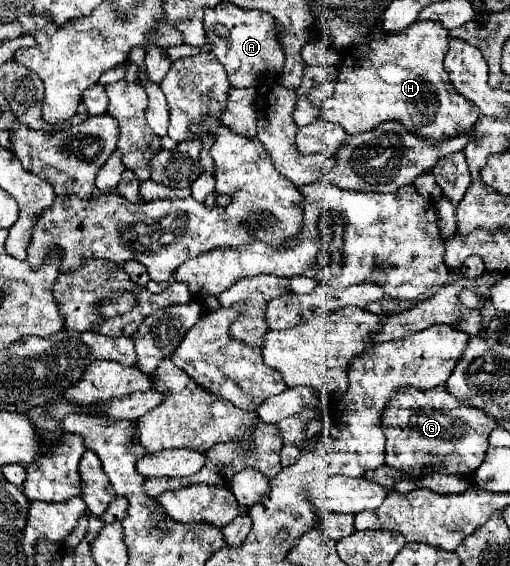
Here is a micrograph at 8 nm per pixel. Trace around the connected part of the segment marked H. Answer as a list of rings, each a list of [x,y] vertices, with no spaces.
[[[416,21],[412,27],[402,29],[400,33],[392,33],[384,39],[368,41],[350,49],[344,55],[342,67],[338,71],[334,95],[322,103],[320,117],[342,125],[348,135],[372,131],[384,121],[400,121],[410,133],[416,133],[424,139],[428,137],[430,141],[444,141],[470,133],[480,115],[480,109],[476,109],[476,105],[456,93],[454,85],[448,81],[448,73],[444,73],[442,61],[448,53],[448,41],[448,29],[444,29],[440,23]]]

